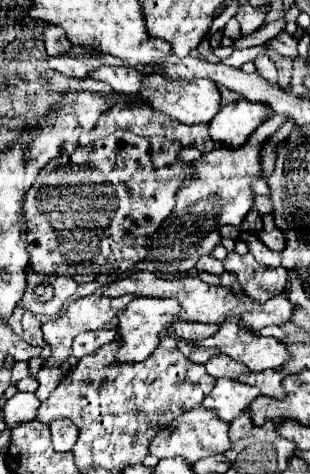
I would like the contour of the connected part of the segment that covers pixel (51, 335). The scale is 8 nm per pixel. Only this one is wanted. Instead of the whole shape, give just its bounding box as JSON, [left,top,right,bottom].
[41,291,135,361]

